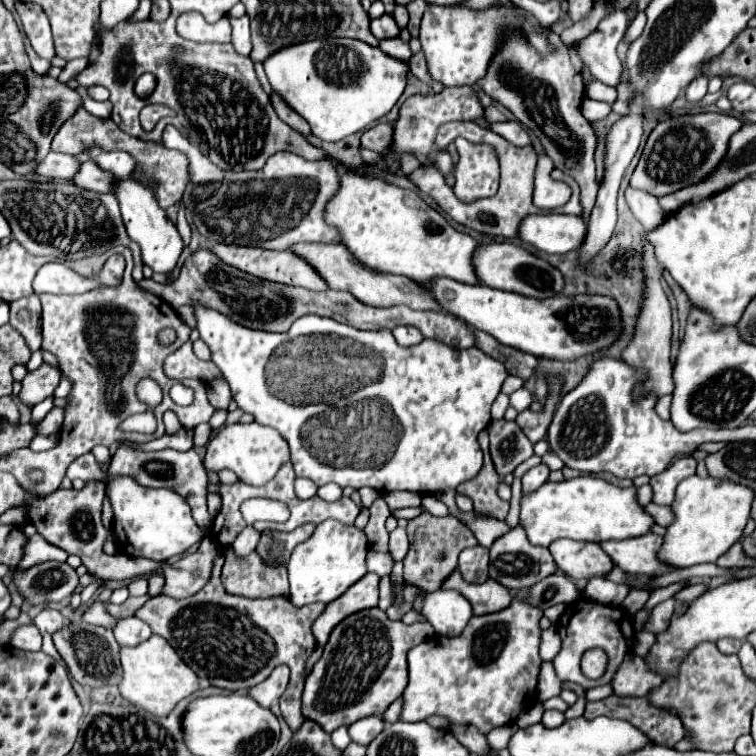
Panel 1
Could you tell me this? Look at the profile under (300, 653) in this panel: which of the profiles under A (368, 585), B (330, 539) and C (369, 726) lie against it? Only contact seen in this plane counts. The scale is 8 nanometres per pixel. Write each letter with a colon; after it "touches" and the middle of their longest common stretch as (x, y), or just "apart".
A: touches (312, 625)
B: touches (306, 604)
C: apart

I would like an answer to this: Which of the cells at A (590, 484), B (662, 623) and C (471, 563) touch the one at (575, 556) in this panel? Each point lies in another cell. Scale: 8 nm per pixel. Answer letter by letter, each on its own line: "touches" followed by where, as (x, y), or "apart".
A: touches (573, 540)
B: apart
C: apart

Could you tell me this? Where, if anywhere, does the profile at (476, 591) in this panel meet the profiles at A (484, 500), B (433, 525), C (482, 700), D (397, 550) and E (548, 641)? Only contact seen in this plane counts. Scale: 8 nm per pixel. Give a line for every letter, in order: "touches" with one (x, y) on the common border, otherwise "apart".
A: apart
B: touches (447, 578)
C: touches (495, 612)
D: apart
E: apart

